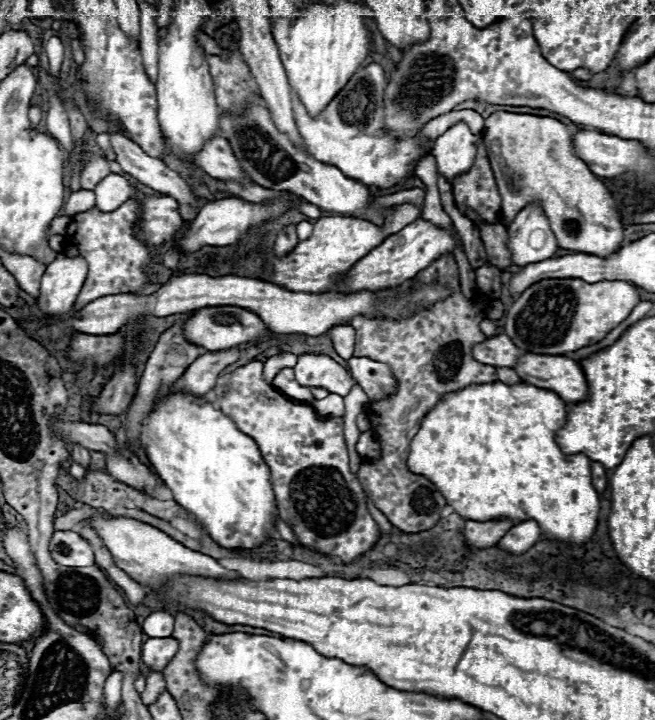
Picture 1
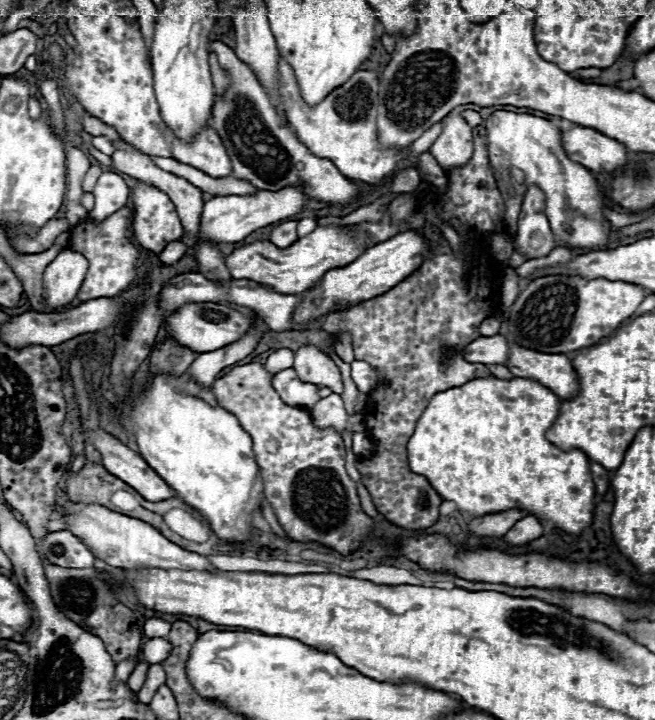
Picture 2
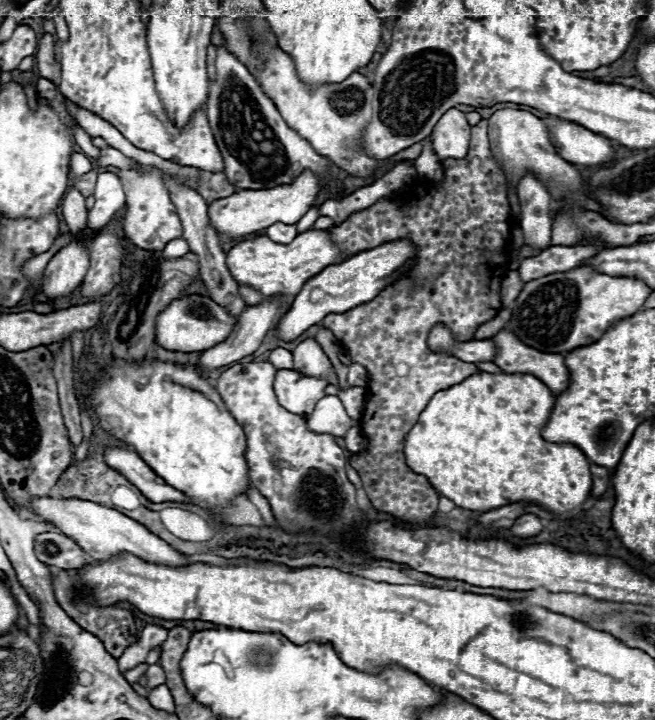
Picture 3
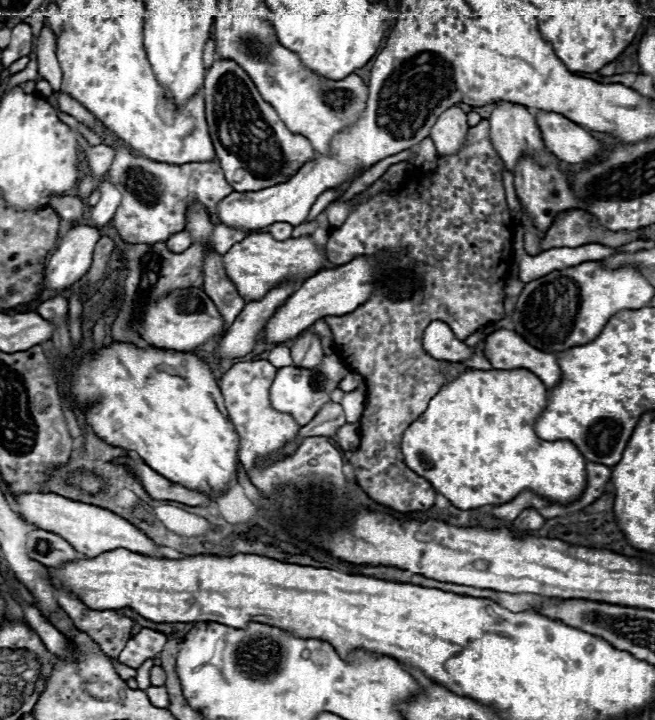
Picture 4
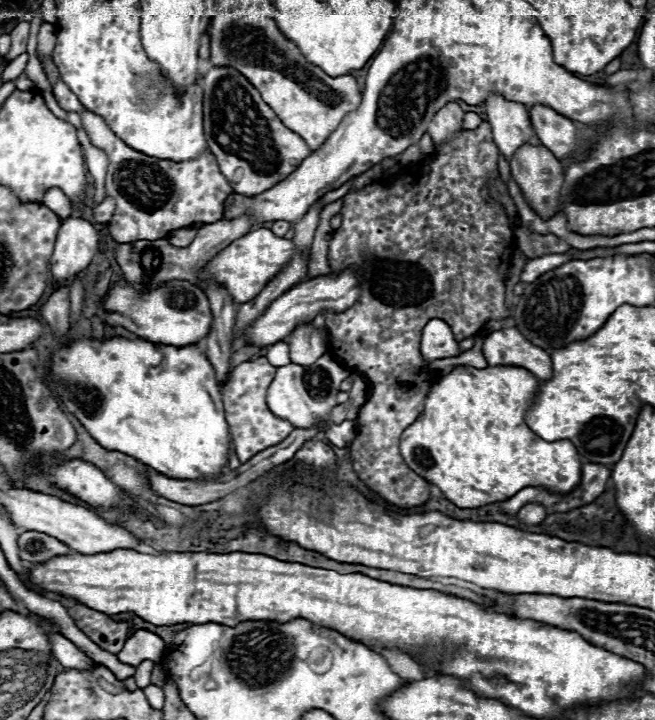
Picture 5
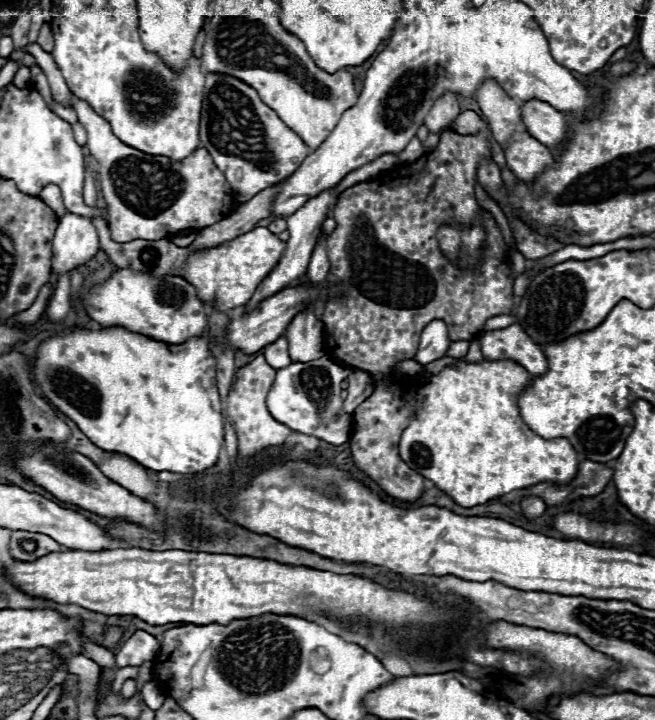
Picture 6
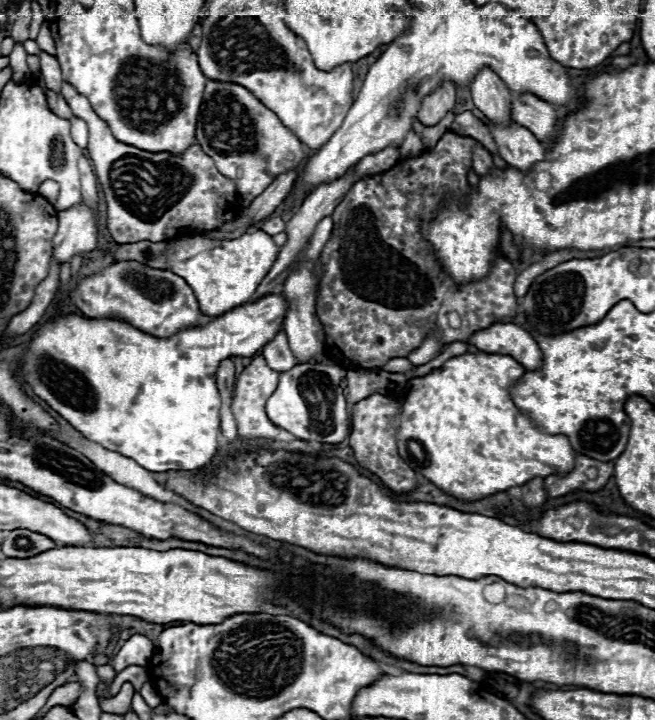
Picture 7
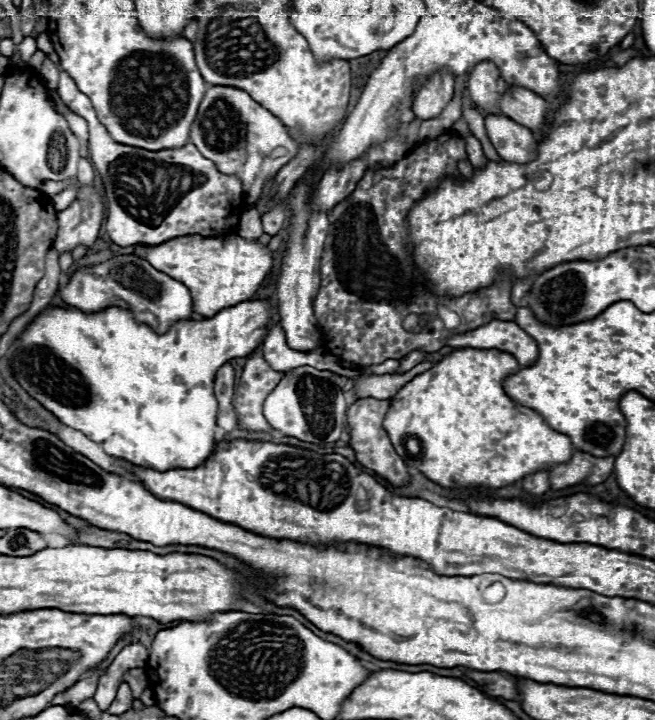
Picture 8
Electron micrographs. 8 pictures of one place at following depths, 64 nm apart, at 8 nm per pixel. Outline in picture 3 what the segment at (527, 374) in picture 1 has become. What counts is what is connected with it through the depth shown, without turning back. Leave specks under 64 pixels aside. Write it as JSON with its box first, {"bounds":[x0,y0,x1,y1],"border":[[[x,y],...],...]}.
{"bounds":[490,330,568,394],"border":[[[500,330],[490,338],[496,346],[494,364],[508,374],[532,374],[542,380],[554,394],[560,394],[568,386],[568,370],[560,354],[542,354],[522,344],[512,332]]]}

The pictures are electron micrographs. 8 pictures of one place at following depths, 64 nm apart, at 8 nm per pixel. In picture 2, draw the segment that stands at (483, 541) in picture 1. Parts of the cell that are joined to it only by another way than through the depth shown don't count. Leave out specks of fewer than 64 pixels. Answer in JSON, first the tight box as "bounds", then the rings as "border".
{"bounds":[470,510,526,538],"border":[[[504,510],[496,514],[486,514],[470,522],[470,532],[480,538],[504,536],[524,516],[526,516],[526,510]]]}

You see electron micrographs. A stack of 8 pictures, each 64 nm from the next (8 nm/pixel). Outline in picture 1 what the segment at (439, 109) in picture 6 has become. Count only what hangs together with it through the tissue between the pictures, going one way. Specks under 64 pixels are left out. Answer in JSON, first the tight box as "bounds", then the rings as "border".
{"bounds":[430,122,478,182],"border":[[[456,122],[442,136],[438,136],[430,146],[430,154],[436,158],[438,172],[452,182],[458,174],[470,170],[474,164],[476,140],[478,136],[474,136],[464,122]]]}

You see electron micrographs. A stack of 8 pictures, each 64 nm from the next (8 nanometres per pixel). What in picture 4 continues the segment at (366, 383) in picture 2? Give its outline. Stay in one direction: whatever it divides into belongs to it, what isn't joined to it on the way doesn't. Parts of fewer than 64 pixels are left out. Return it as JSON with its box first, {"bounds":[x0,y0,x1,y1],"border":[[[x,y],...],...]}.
{"bounds":[340,370,362,392],"border":[[[350,370],[348,372],[348,376],[340,382],[340,388],[344,390],[344,392],[352,392],[352,390],[356,390],[356,386],[362,382],[362,376],[356,372],[356,370]]]}

